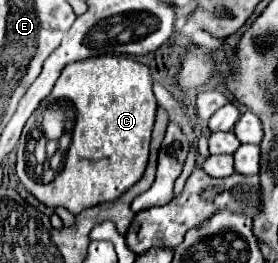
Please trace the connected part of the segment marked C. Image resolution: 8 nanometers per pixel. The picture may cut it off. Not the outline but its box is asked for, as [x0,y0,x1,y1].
[16,56,157,214]

